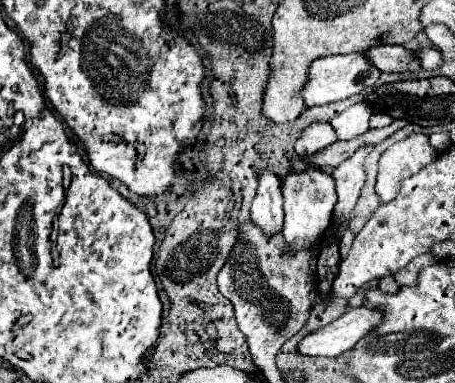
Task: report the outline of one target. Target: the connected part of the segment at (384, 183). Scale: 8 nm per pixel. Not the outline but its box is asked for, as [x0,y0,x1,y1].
[376,135,436,201]

